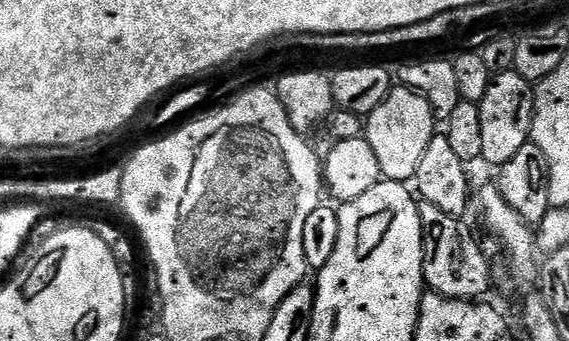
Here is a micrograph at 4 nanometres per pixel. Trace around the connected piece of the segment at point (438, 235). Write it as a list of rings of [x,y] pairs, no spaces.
[[[418,201],[418,214],[422,224],[422,246],[424,247],[424,279],[426,289],[448,299],[477,302],[492,289],[492,261],[486,258],[480,242],[465,224],[463,218],[444,215],[440,207]]]

